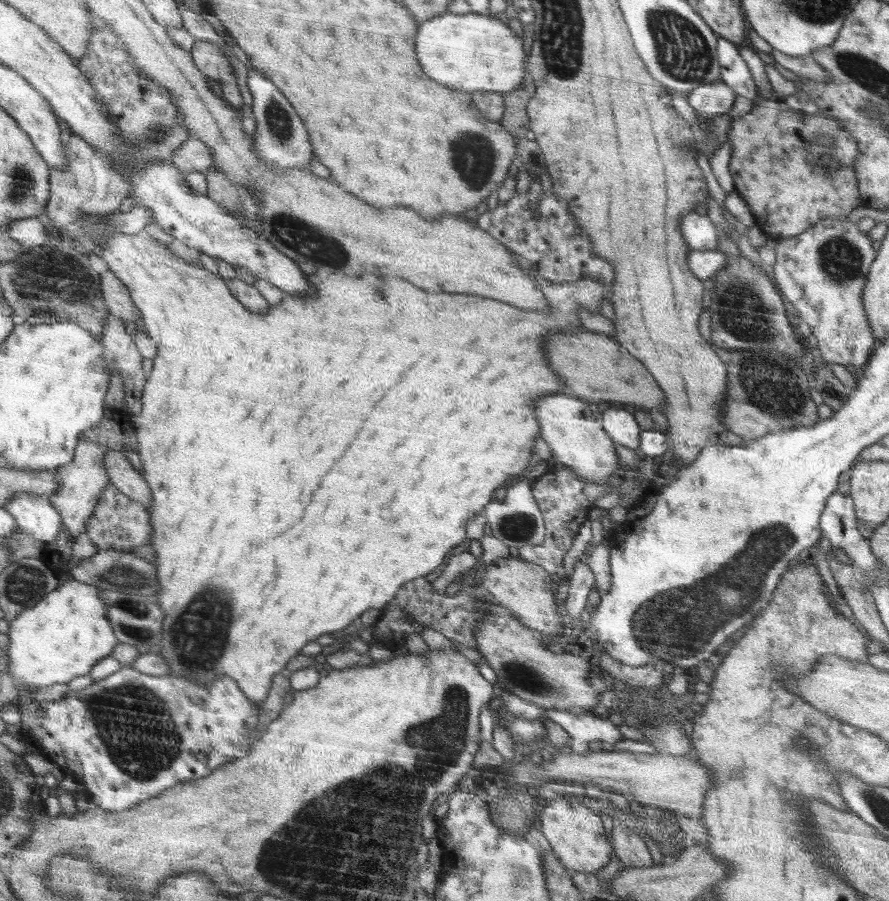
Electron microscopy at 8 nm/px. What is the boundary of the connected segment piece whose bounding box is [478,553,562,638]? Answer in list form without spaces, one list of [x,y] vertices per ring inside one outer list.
[[[514,553],[508,558],[494,560],[490,566],[481,567],[478,574],[480,584],[493,596],[496,604],[510,610],[522,624],[534,630],[538,635],[544,634],[554,638],[562,632],[558,632],[560,616],[554,604],[555,597],[550,586],[552,582],[550,576],[551,574],[541,565],[523,560]]]

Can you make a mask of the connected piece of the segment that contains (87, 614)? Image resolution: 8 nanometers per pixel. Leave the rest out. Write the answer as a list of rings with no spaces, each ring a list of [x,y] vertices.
[[[72,579],[52,592],[45,600],[28,608],[14,623],[11,623],[8,656],[11,676],[22,682],[24,697],[34,697],[42,688],[54,684],[69,684],[80,676],[91,674],[93,669],[106,657],[110,657],[120,644],[108,613],[108,605],[101,596],[100,588],[80,580]]]

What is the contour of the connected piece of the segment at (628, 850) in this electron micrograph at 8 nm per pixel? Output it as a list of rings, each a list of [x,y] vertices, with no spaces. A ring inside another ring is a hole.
[[[612,819],[612,840],[614,844],[614,855],[622,861],[624,868],[630,867],[652,867],[652,857],[644,839],[637,832],[628,828],[626,823],[620,819]]]

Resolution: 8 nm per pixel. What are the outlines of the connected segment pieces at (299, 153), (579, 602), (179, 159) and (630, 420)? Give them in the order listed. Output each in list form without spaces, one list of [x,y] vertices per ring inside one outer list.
[[[250,68],[248,72],[248,88],[252,94],[252,117],[256,119],[256,131],[254,136],[254,149],[264,159],[266,165],[274,167],[278,171],[286,171],[292,167],[310,171],[310,158],[312,148],[308,142],[308,134],[302,126],[302,120],[290,106],[290,102],[280,94],[280,90],[258,70]]]
[[[584,560],[575,563],[574,573],[570,576],[570,589],[563,609],[571,624],[587,614],[587,601],[595,589],[595,577]]]
[[[190,138],[178,149],[172,161],[187,175],[194,171],[208,173],[216,165],[216,154],[204,140]]]
[[[606,407],[606,412],[603,410],[601,426],[616,445],[622,445],[634,450],[641,446],[638,422],[625,409]]]

